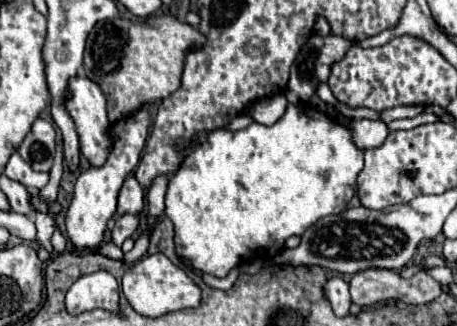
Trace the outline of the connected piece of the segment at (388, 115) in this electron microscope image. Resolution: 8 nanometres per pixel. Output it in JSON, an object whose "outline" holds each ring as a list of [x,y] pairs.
{"outline":[[[419,105],[419,107],[391,107],[391,109],[385,109],[385,111],[379,111],[379,117],[389,123],[389,121],[395,121],[395,119],[407,119],[407,117],[415,117],[423,111],[425,105]]]}

